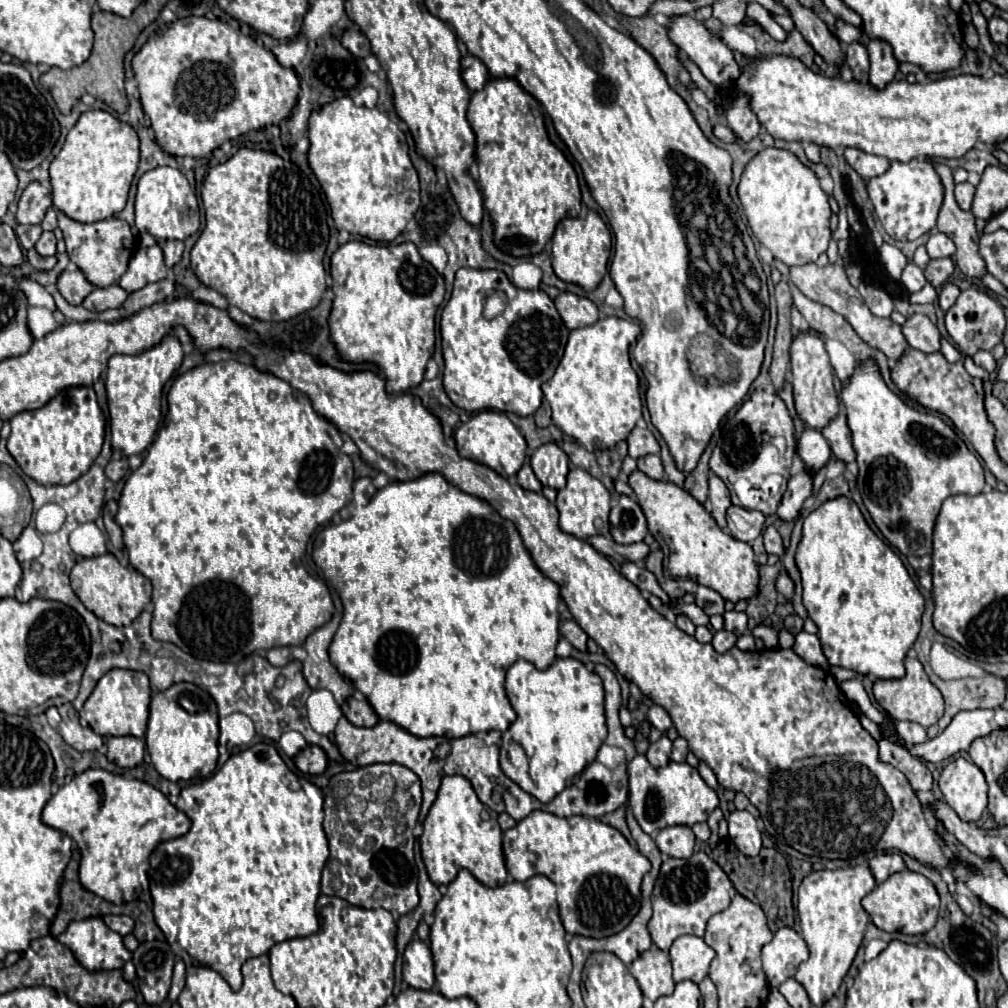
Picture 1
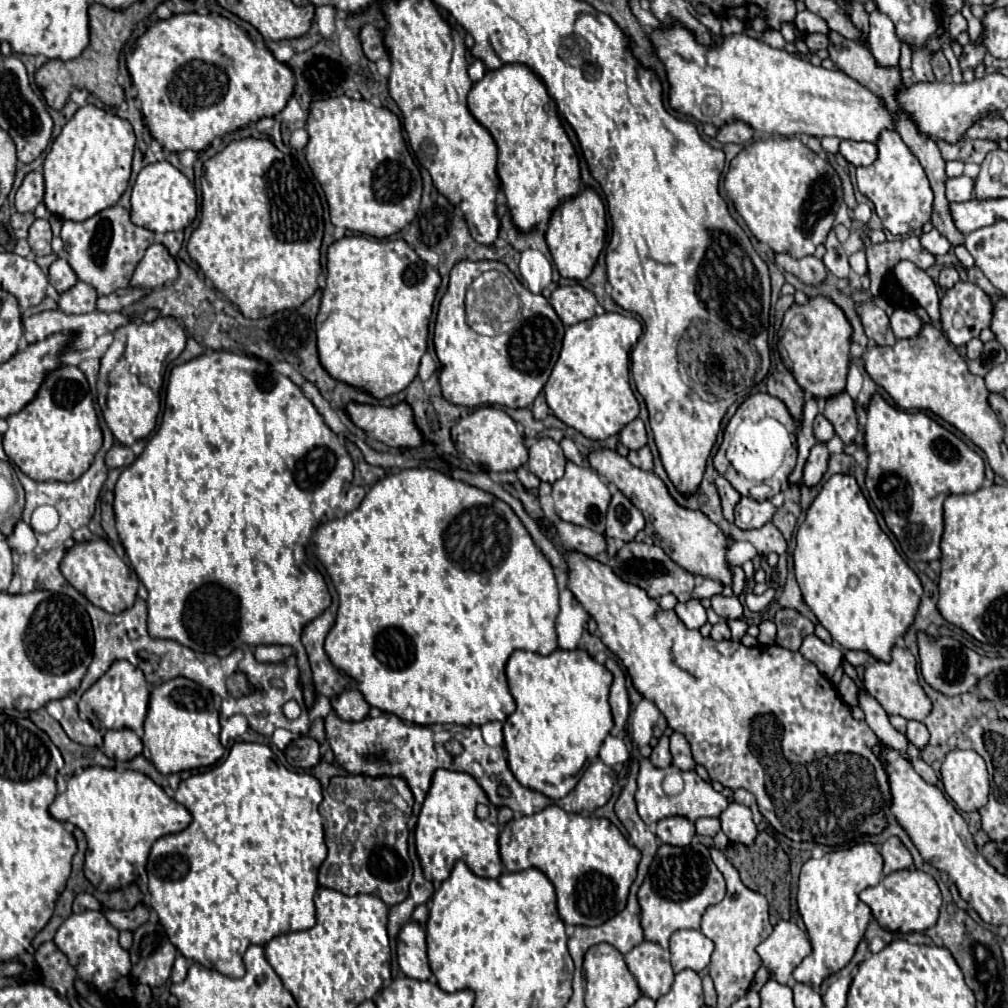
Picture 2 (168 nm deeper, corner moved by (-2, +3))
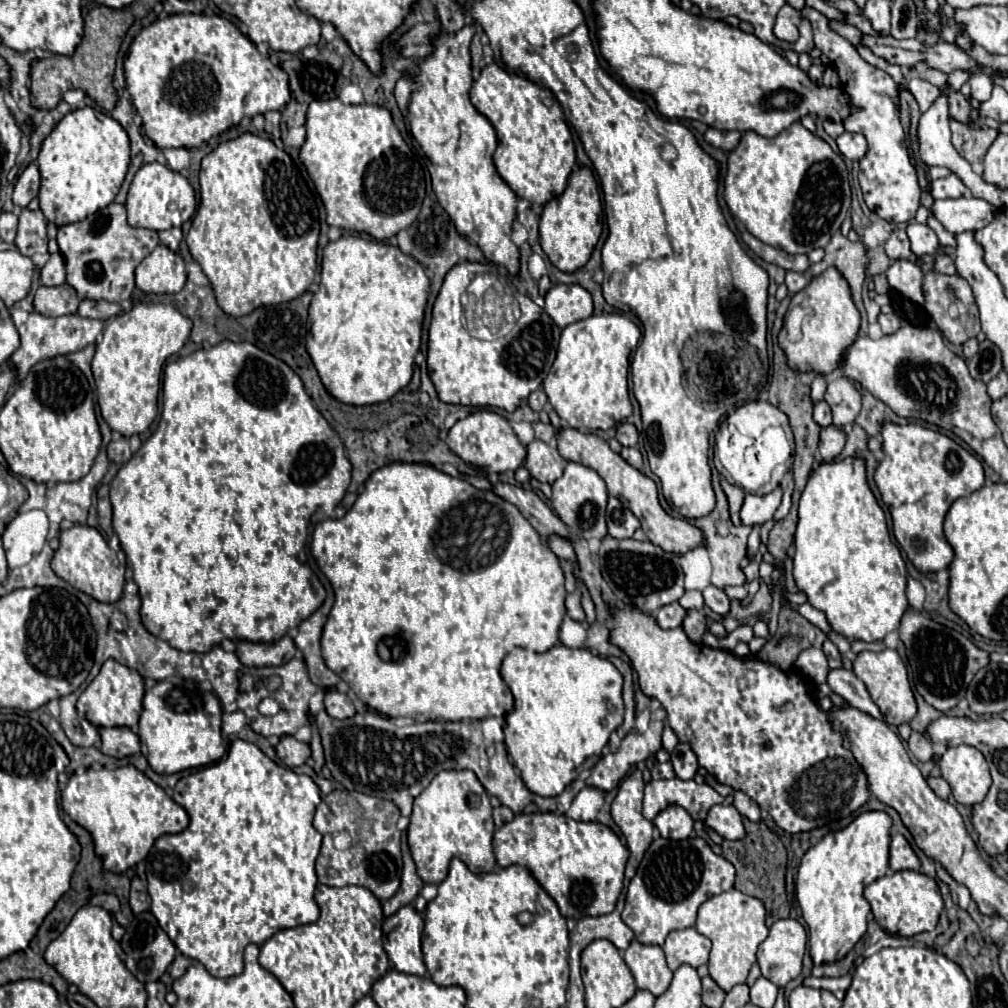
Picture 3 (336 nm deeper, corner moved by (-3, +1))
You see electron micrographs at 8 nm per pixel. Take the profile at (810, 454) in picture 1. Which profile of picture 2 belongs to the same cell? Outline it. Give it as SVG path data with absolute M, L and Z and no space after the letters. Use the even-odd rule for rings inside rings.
M819 413L817 417L815 417L815 421L813 421L813 429L815 429L815 439L819 441L819 443L829 443L831 439L833 439L833 425Z

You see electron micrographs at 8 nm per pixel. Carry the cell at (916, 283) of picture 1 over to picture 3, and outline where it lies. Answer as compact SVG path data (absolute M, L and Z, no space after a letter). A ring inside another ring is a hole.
M898 259L892 267L888 267L886 279L892 289L900 291L914 303L922 303L922 269L912 261Z

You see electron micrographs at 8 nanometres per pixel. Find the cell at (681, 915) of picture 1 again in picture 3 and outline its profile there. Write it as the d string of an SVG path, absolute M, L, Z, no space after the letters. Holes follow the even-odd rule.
M692 835L684 841L658 837L646 849L636 875L628 885L622 921L632 929L638 943L664 945L670 931L692 927L696 923L698 907L708 897L732 889L734 879L734 865L722 855L716 855L702 837Z

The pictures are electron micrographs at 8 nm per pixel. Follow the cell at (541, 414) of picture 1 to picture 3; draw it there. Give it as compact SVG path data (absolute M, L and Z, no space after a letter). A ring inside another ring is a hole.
M536 389L530 397L528 397L528 401L526 401L534 411L542 411L544 407L546 407L546 403L548 403L548 397L546 397L546 393L544 393L544 389Z

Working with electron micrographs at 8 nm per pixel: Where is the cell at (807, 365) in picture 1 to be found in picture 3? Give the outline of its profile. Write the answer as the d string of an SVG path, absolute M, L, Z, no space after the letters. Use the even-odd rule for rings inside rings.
M828 267L824 273L816 275L802 291L794 293L790 305L810 309L810 313L802 319L802 337L798 341L788 341L786 333L780 333L780 345L786 351L790 367L800 371L830 373L838 367L838 355L846 351L860 329L860 313L852 301L848 281L836 267Z

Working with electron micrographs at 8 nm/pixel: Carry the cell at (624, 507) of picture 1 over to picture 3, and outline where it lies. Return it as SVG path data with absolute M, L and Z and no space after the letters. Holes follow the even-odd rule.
M608 497L606 523L608 523L608 533L616 539L628 539L640 527L640 521L634 517L634 513L626 509L616 497Z

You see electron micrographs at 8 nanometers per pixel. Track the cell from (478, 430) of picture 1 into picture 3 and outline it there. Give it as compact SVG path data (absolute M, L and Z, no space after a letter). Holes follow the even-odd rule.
M476 411L468 415L466 419L456 421L456 425L450 429L446 445L466 463L480 471L492 471L492 473L504 473L504 471L516 471L524 459L526 459L526 447L518 441L512 425L498 413L492 411Z

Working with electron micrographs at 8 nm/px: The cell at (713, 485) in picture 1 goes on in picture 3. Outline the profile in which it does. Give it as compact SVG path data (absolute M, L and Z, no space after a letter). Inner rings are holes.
M722 479L722 489L724 489L724 493L726 493L726 497L728 497L728 503L730 503L732 523L734 523L734 525L742 525L738 513L740 513L740 507L742 507L742 503L744 503L744 491L742 491L738 485L728 483L726 479Z

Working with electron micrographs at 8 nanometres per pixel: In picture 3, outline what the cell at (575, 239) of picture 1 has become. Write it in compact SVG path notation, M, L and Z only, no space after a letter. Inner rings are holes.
M578 167L568 177L562 195L552 197L540 215L540 245L560 271L576 271L586 265L602 233L602 203L596 179L588 167Z

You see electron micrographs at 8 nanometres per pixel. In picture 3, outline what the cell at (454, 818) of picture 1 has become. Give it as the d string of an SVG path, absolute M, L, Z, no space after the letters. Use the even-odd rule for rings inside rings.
M440 771L430 785L414 799L410 825L408 825L408 847L416 863L418 875L424 883L442 883L448 873L452 857L458 857L474 873L490 873L496 867L492 851L492 805L486 789L478 777L468 771ZM478 795L480 807L470 807L468 797Z

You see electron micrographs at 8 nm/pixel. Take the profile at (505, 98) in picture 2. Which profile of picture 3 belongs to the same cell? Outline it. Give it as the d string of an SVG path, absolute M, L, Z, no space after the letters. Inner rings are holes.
M492 63L486 65L480 79L474 81L470 99L496 129L498 149L494 151L494 165L510 189L518 197L538 205L544 205L546 199L558 195L558 191L566 187L566 179L576 165L576 153L570 129L562 119L562 107L554 93Z

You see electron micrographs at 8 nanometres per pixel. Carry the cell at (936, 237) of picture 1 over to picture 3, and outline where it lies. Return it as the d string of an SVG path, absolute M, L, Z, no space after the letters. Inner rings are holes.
M908 223L906 227L908 239L910 239L910 249L914 255L922 257L922 255L932 255L938 251L940 243L936 233L928 227L928 225L920 225L920 223Z

